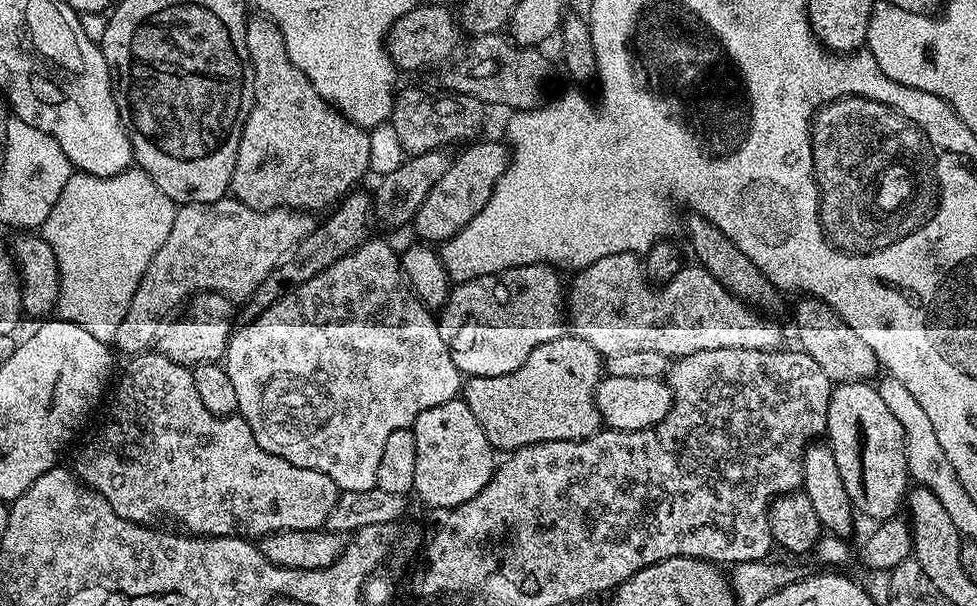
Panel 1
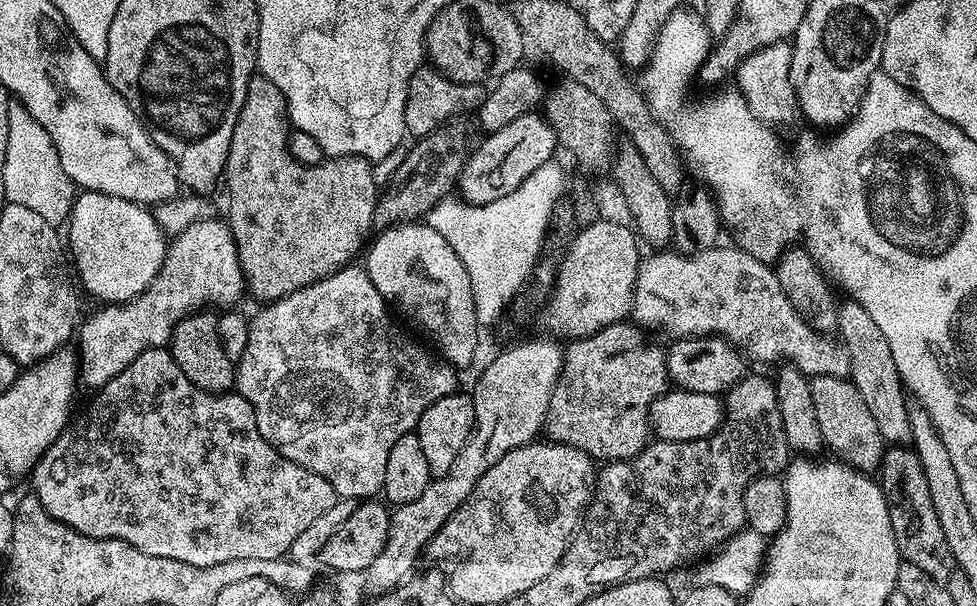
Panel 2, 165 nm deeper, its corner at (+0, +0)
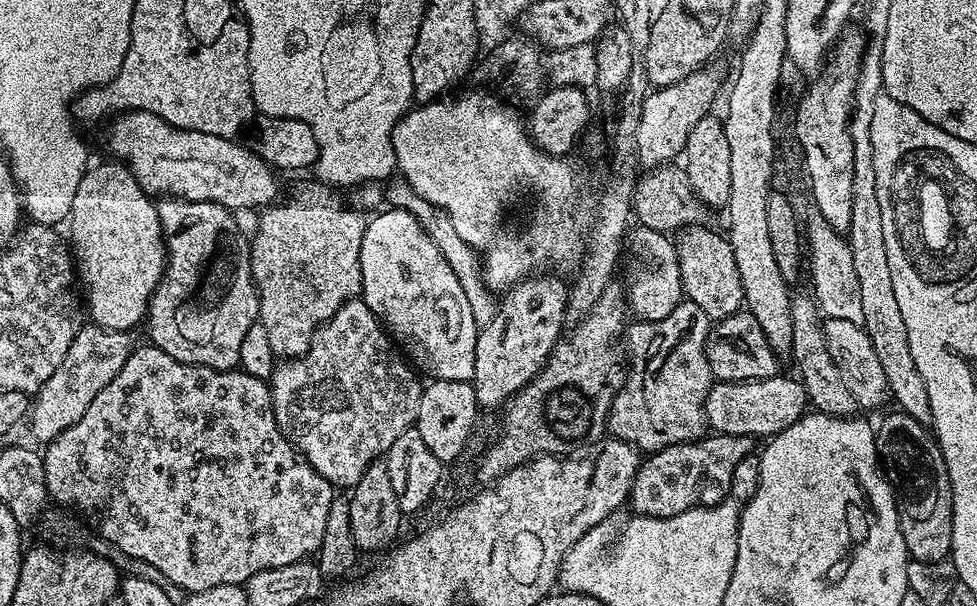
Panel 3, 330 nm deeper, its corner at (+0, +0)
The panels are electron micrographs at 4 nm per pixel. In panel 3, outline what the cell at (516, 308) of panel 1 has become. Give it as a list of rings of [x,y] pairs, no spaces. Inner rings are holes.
[[[643,226],[631,229],[632,260],[636,265],[628,272],[626,283],[626,303],[633,317],[640,320],[661,320],[678,306],[684,296],[683,282],[680,280],[679,258],[676,244],[663,232]]]

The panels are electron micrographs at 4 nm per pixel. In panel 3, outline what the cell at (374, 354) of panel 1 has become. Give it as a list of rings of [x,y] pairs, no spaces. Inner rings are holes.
[[[353,298],[347,300],[336,311],[334,318],[330,318],[317,330],[312,339],[312,349],[305,356],[288,358],[276,364],[272,369],[270,387],[272,390],[272,409],[274,410],[274,418],[280,427],[280,433],[295,446],[296,451],[301,456],[304,456],[310,462],[310,466],[315,472],[322,474],[322,478],[326,478],[337,489],[345,488],[345,490],[351,490],[356,487],[356,483],[362,478],[362,474],[366,474],[369,466],[377,463],[381,457],[388,453],[390,446],[394,446],[394,442],[398,442],[401,434],[409,431],[415,425],[418,406],[420,405],[422,380],[418,375],[417,369],[398,351],[397,345],[386,331],[383,323],[377,320],[374,313],[365,306],[363,299]]]

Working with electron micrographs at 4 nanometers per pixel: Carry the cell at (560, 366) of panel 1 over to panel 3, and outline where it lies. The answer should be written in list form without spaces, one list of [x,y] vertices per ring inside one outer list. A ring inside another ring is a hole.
[[[684,298],[666,318],[632,323],[626,328],[630,371],[612,403],[607,431],[644,454],[704,439],[708,428],[704,403],[714,383],[706,358],[710,319],[705,310]]]

